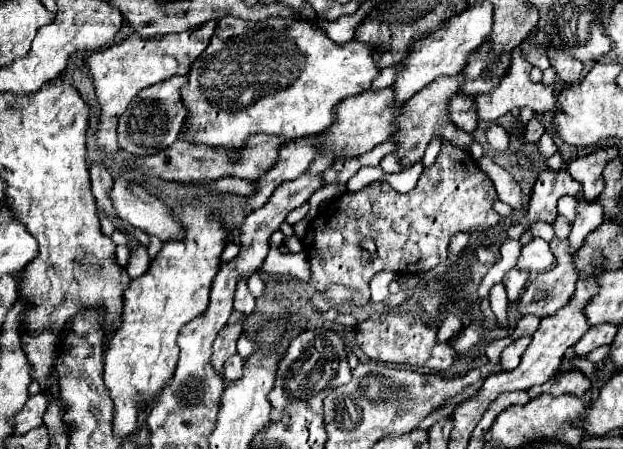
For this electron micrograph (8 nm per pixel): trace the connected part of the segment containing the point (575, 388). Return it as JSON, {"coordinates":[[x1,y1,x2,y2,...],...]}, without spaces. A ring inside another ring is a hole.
{"coordinates":[[573,369,573,371,567,371,567,373,559,375,559,379,555,379,555,381,547,381,543,385,531,387,527,393,529,393,531,399,537,397,537,395,541,395,541,393,551,393,551,395,561,395,561,393,583,395,583,393,589,391,589,387,591,387,589,379,581,371]]}

